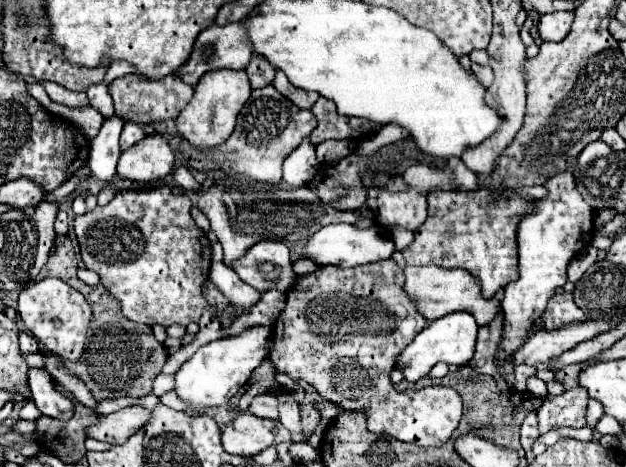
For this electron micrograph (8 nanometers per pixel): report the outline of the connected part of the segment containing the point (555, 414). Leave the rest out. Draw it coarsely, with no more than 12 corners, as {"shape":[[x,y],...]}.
{"shape":[[582,386],[548,394],[538,410],[540,434],[586,426]]}

